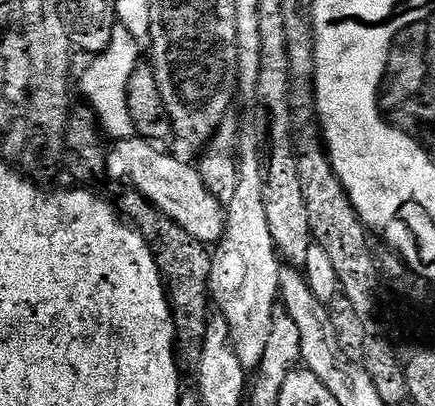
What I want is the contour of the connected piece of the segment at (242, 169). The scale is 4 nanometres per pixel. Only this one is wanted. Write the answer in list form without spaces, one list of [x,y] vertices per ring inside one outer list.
[[[256,129],[241,131],[238,140],[238,179],[236,192],[232,200],[225,203],[226,227],[222,239],[216,243],[210,259],[210,291],[209,297],[216,307],[217,313],[226,322],[230,339],[234,345],[236,356],[247,372],[257,369],[264,356],[264,348],[268,348],[268,335],[272,333],[272,320],[279,301],[278,272],[280,258],[274,248],[272,232],[268,232],[268,216],[264,213],[264,180],[262,179],[262,160],[260,157],[260,134]]]

